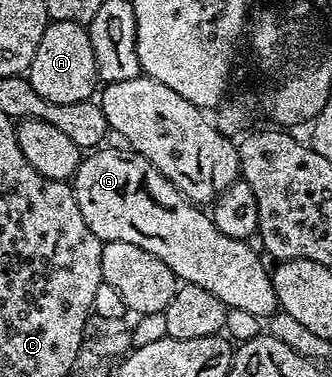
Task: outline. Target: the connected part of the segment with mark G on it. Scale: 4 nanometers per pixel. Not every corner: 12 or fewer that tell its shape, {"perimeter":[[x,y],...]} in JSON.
{"perimeter":[[86,153],[71,179],[102,243],[159,256],[258,320],[270,267],[143,156]]}

